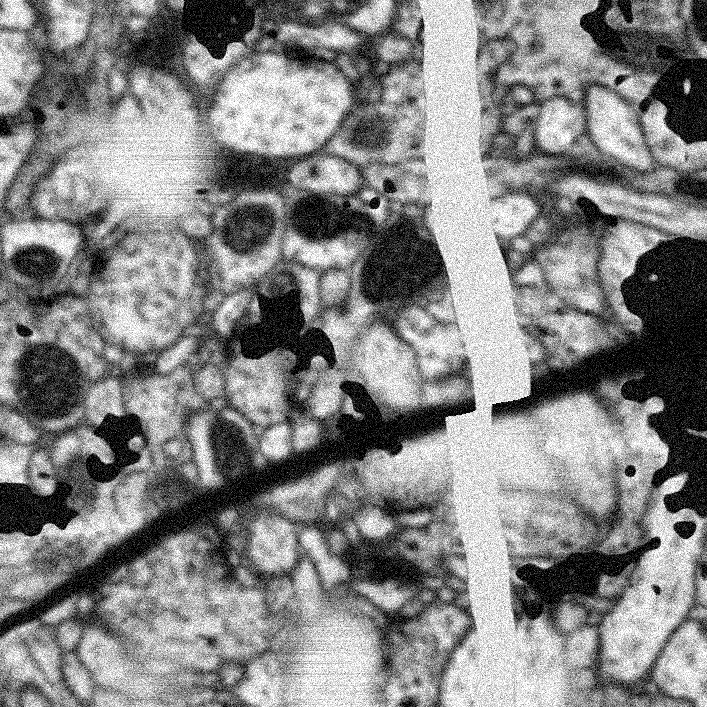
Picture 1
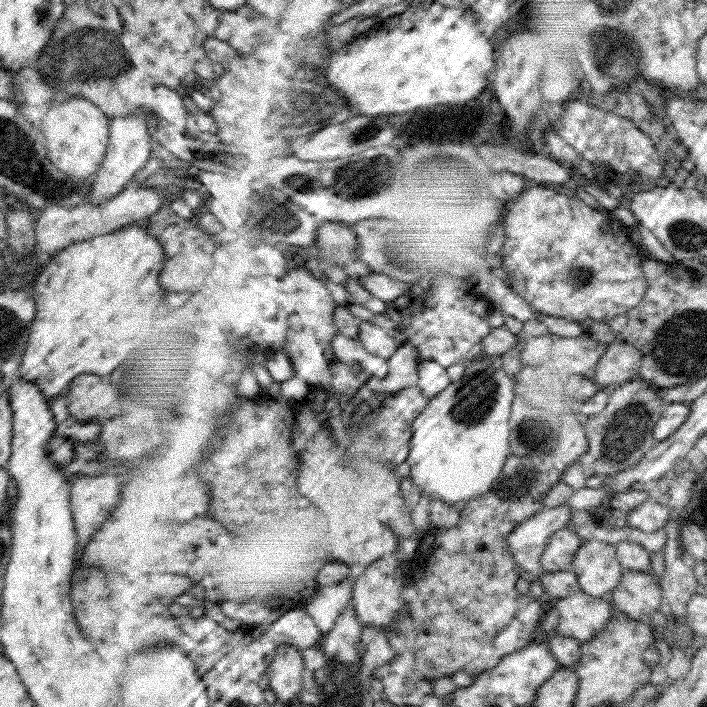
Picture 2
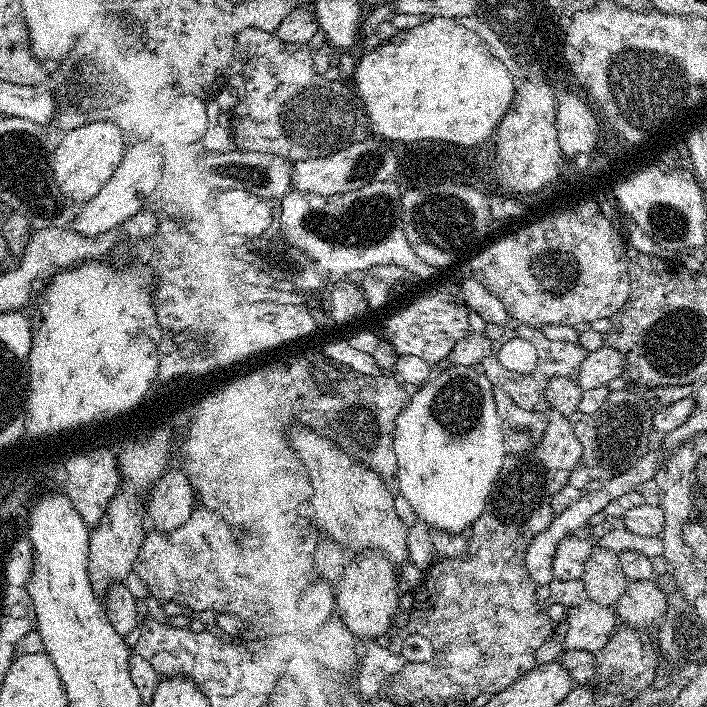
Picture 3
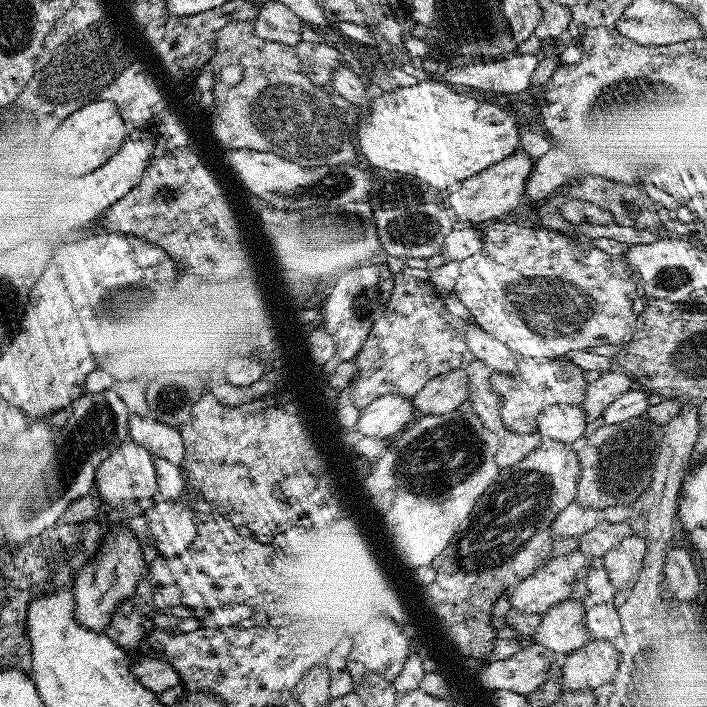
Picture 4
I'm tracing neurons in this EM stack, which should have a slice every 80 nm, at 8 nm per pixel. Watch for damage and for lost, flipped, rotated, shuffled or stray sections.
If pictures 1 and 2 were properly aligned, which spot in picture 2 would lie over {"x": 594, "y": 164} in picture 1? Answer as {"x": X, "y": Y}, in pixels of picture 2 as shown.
{"x": 154, "y": 170}

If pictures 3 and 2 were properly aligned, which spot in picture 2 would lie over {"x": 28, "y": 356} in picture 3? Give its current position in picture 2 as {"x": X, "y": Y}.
{"x": 33, "y": 319}

